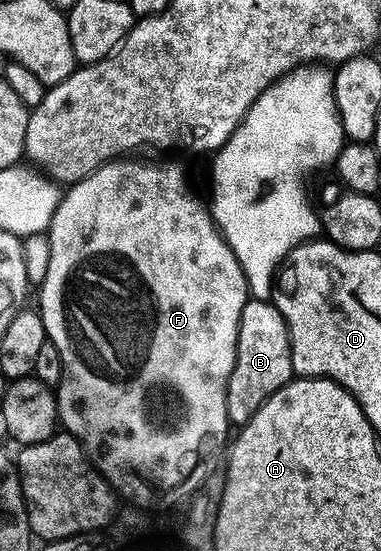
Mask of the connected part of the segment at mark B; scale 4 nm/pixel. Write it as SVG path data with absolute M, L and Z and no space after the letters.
M249 299L246 307L242 307L242 319L238 323L238 347L234 359L234 371L230 371L230 379L226 387L226 411L228 420L239 427L248 422L270 399L274 391L293 380L292 347L288 324L271 300L258 301Z

